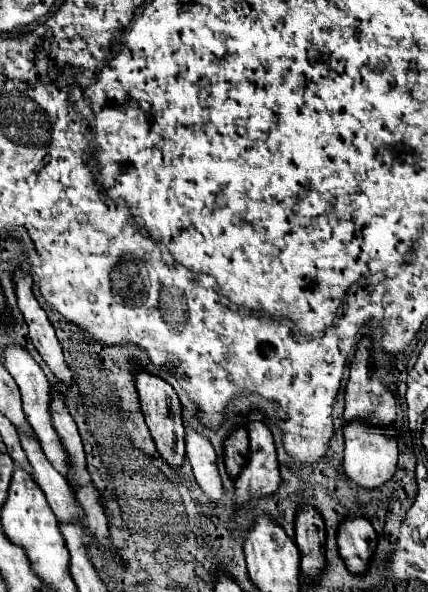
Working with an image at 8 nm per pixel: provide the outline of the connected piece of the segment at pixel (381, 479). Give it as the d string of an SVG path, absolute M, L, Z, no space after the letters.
M351 422L343 428L345 436L345 458L343 472L351 478L359 488L375 490L383 486L397 468L397 436L393 428L373 428L365 422Z

